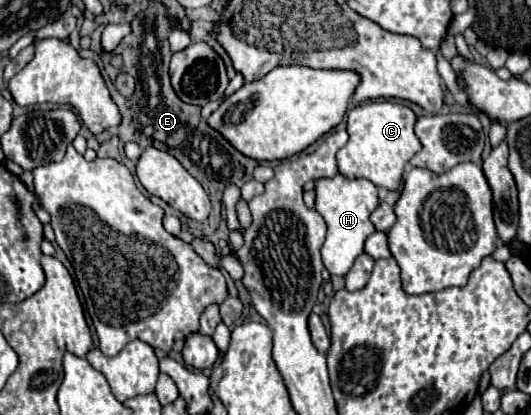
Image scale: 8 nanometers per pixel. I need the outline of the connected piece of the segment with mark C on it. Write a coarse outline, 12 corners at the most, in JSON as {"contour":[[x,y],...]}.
{"contour":[[365,102],[347,114],[339,172],[397,190],[421,150],[415,112]]}

